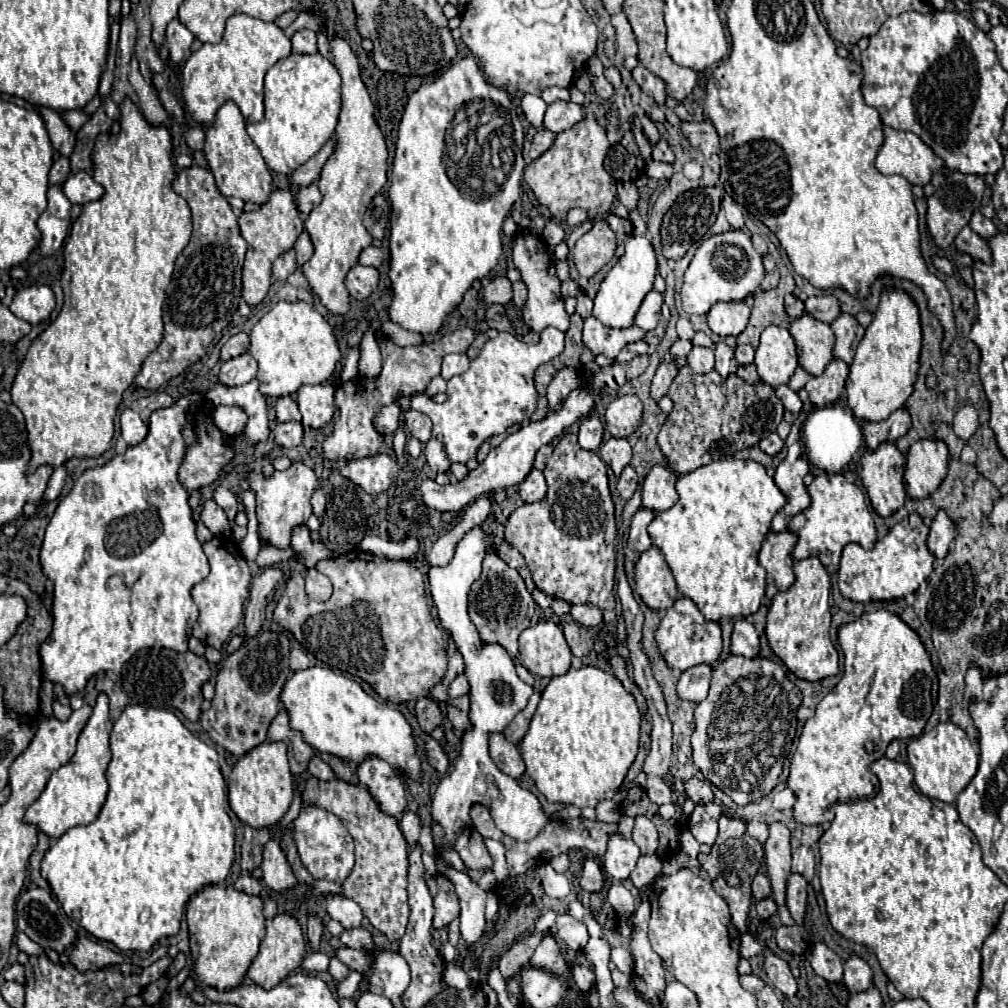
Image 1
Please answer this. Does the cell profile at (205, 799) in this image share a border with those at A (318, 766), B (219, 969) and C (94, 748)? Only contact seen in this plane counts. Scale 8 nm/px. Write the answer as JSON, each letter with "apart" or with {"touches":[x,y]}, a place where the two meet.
{"A":"apart","B":{"touches":[197,892]},"C":{"touches":[107,788]}}

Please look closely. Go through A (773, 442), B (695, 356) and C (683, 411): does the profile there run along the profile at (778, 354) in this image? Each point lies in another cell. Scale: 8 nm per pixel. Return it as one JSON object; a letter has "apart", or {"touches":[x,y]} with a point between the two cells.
{"A":"apart","B":"apart","C":{"touches":[767,384]}}

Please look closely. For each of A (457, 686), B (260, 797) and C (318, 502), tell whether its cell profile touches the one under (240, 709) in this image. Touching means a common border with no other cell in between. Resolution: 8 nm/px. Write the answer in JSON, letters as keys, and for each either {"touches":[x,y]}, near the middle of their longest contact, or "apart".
{"A":"apart","B":{"touches":[252,747]},"C":"apart"}

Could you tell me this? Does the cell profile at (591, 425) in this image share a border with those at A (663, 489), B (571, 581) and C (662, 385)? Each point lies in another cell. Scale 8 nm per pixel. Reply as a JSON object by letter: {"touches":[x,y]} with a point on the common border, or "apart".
{"A":"apart","B":{"touches":[586,449]},"C":"apart"}

